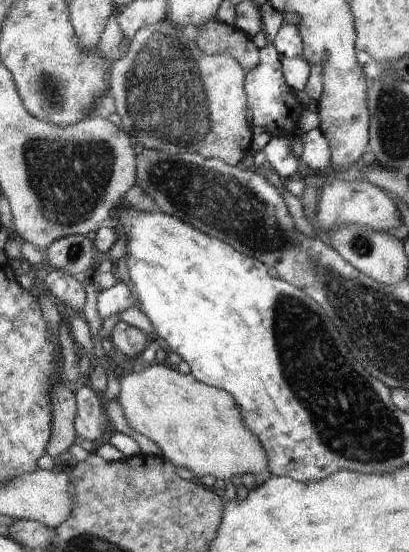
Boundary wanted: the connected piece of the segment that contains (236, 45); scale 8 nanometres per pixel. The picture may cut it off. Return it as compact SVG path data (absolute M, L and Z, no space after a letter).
M215 19L197 29L195 42L206 55L222 54L233 57L246 73L260 63L260 49L248 35L236 26Z

